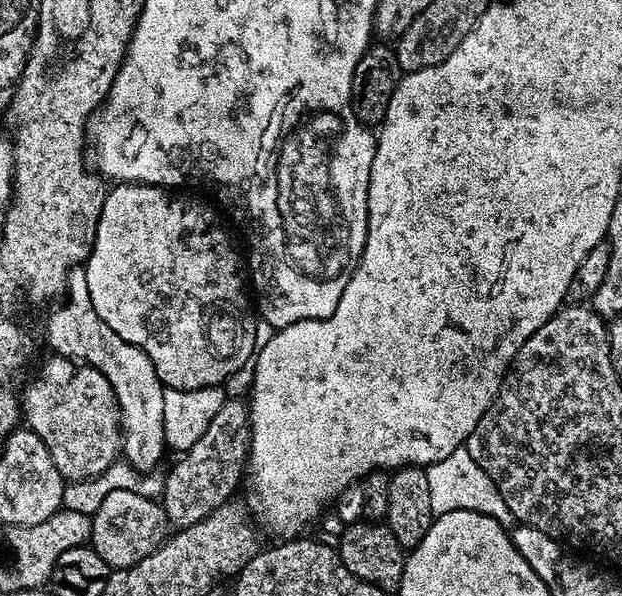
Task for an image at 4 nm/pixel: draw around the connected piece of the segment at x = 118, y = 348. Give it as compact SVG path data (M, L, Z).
M86 268L72 269L67 276L65 300L59 304L47 317L47 341L55 348L52 350L60 357L70 357L93 366L105 375L105 379L109 379L109 387L113 387L119 404L122 456L139 474L156 470L163 451L168 448L165 437L165 386L161 379L157 379L157 371L149 355L125 343L125 339L121 339L121 335L117 335L117 331L113 331L113 327L109 327L97 311L93 311Z

